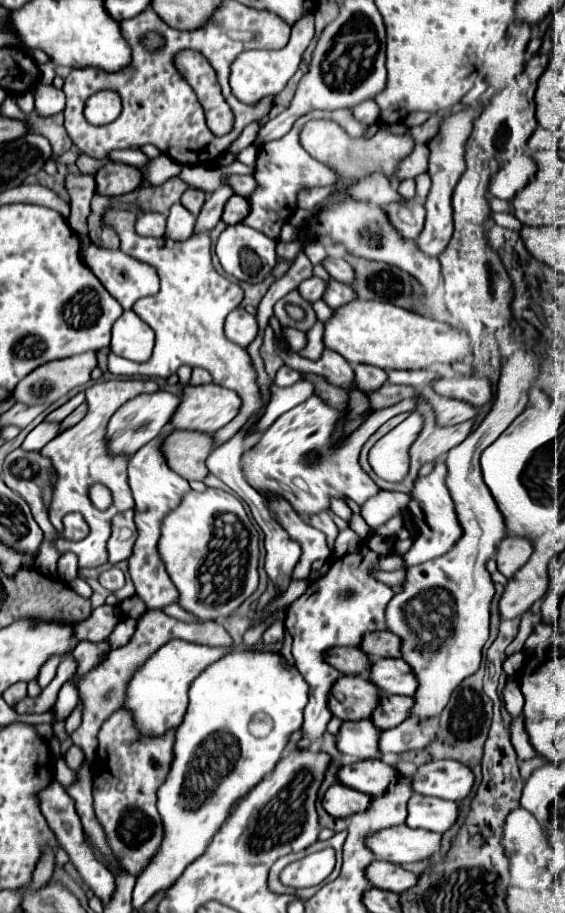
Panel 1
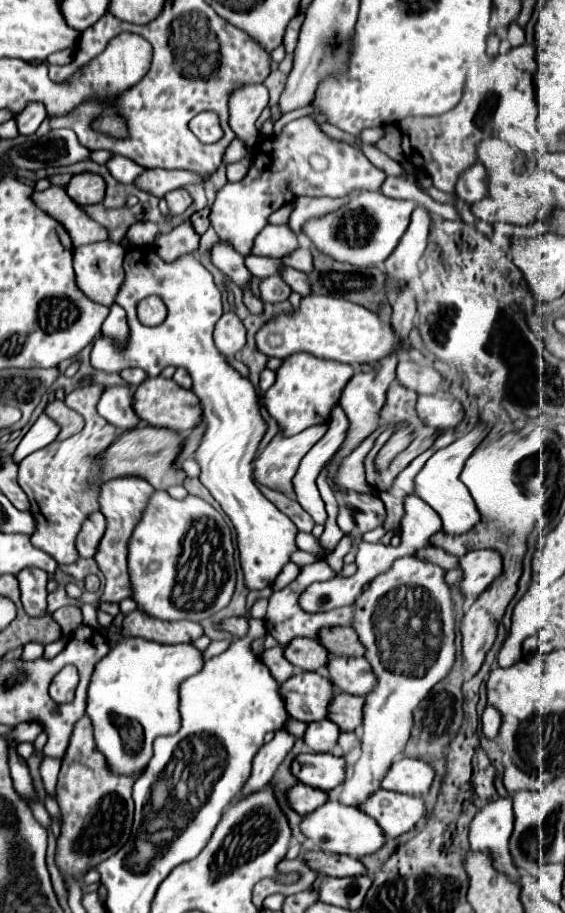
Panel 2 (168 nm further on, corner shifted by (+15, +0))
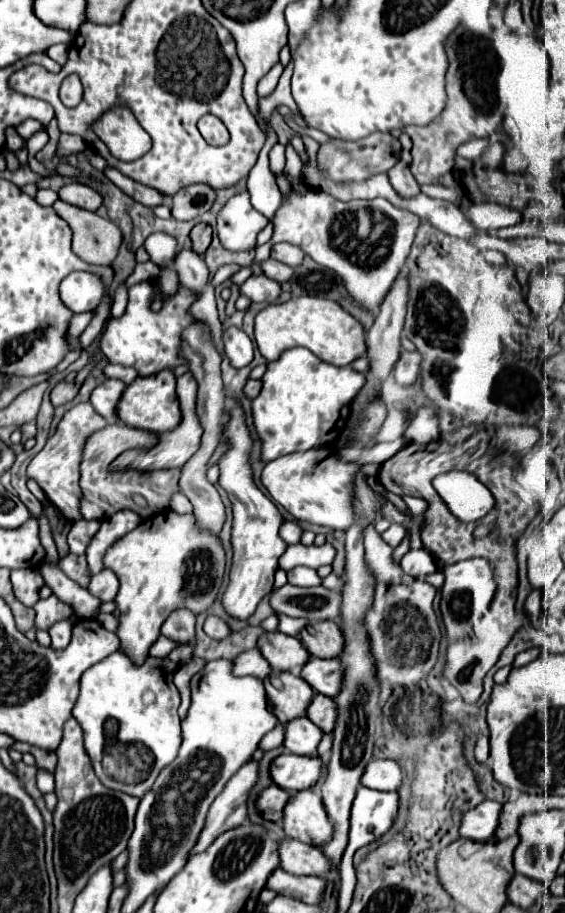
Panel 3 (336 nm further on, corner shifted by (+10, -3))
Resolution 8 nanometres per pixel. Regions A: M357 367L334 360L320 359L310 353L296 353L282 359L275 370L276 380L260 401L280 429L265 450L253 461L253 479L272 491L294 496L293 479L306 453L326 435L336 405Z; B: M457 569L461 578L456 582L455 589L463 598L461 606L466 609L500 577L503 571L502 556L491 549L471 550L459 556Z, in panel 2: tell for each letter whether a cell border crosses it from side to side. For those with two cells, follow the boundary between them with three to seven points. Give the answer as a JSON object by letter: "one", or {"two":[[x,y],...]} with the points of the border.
{"A":{"two":[[326,424],[311,425],[288,436],[282,434],[280,430]]},"B":"one"}

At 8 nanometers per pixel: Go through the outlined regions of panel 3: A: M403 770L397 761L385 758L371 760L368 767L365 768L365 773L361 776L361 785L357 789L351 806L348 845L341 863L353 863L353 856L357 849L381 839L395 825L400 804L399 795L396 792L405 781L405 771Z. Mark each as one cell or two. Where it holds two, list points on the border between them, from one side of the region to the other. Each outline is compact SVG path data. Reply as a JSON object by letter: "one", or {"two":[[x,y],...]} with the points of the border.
{"A":{"two":[[361,785],[376,790],[395,792]]}}

